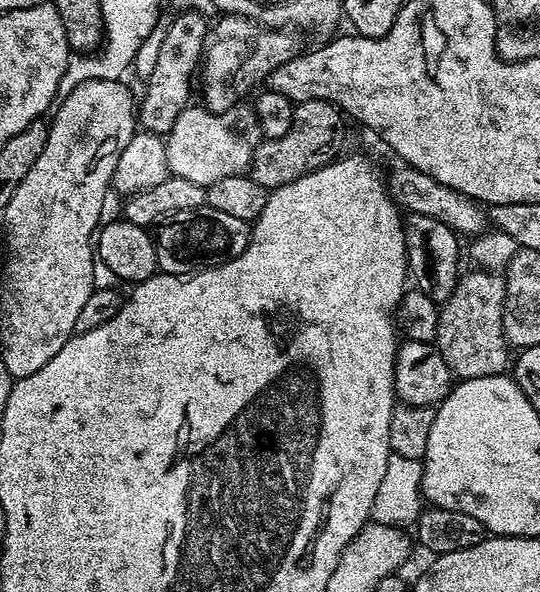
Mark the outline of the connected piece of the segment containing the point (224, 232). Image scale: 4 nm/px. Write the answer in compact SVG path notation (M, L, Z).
M206 205L194 211L177 211L166 215L156 228L157 265L166 275L188 277L198 269L217 267L239 257L247 249L250 238L251 227L246 220L219 213L219 209Z

